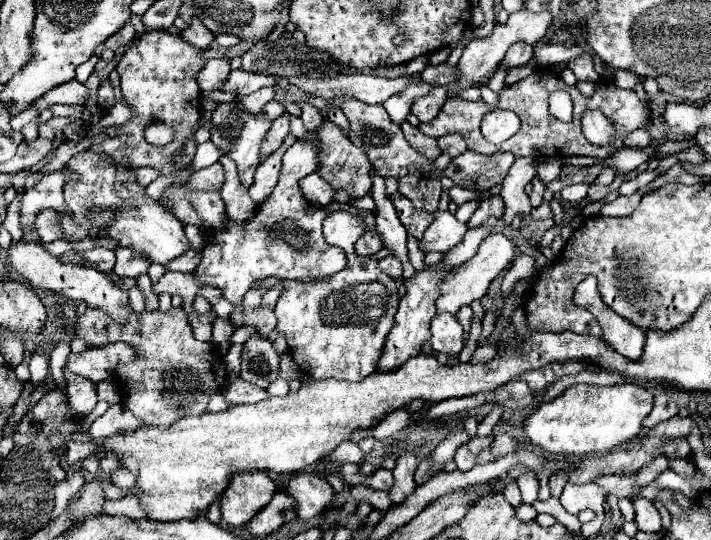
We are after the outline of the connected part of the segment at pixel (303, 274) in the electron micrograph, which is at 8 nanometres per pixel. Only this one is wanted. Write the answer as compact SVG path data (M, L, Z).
M296 141L282 157L282 173L280 173L280 181L274 187L272 195L262 201L258 207L256 217L244 225L244 221L232 221L226 219L224 227L220 227L220 231L206 231L206 245L202 249L202 261L200 265L194 269L196 279L200 281L200 285L210 285L222 291L222 295L232 303L234 311L230 313L230 323L234 329L238 327L252 327L258 335L268 337L270 331L274 331L277 325L277 319L274 310L268 308L244 309L242 307L242 297L244 293L252 287L254 281L260 281L264 277L276 277L276 279L298 279L298 281L306 281L306 279L320 279L320 277L328 277L332 273L338 273L340 269L344 269L346 265L346 255L342 249L338 247L330 247L326 245L324 237L322 237L322 219L332 211L328 207L314 207L308 205L308 201L304 199L298 181L310 173L316 171L316 161L318 161L318 151L306 143Z

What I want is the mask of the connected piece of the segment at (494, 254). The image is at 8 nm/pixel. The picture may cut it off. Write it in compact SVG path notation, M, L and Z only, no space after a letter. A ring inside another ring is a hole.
M490 233L478 247L476 255L472 259L468 259L466 263L454 267L454 271L444 279L442 287L440 287L440 297L436 301L436 309L438 313L452 313L456 315L456 311L462 305L470 305L476 299L482 299L488 291L488 285L492 283L492 279L506 269L506 265L510 265L516 257L516 243L514 239L502 235L502 233Z

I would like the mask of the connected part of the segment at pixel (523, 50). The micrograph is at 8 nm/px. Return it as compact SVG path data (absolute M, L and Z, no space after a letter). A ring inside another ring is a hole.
M514 43L508 51L506 51L506 57L502 59L502 67L518 67L518 65L524 65L532 59L534 55L534 47L528 47L528 43Z

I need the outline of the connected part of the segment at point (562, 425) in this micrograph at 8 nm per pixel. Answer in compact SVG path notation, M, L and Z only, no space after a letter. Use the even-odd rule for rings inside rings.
M634 383L612 387L598 385L572 385L552 401L540 403L534 413L522 421L528 441L542 449L546 455L586 457L610 453L616 445L638 437L640 423L652 409L654 395Z

